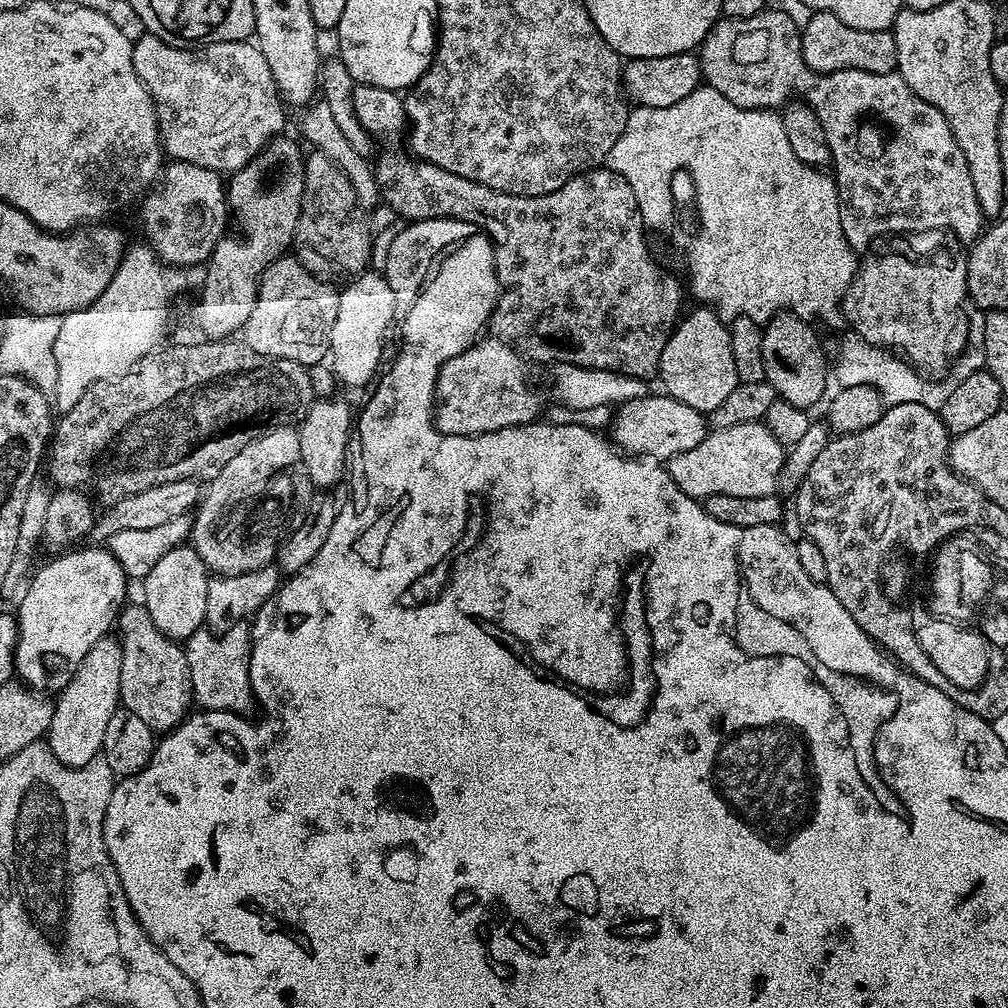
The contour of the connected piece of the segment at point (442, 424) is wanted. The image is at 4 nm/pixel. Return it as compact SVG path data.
M481 338L447 360L436 379L434 423L438 431L447 436L481 436L533 423L539 417L540 392L532 385L524 360L516 349L495 338Z

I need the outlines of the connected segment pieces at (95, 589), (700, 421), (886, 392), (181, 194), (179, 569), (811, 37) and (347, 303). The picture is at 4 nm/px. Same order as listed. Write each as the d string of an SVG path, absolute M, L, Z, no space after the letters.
M107 547L79 548L57 555L60 556L57 560L42 565L40 569L37 567L34 575L27 581L28 589L20 600L20 638L16 641L14 672L29 689L40 694L58 694L68 685L70 678L74 678L78 666L82 666L82 658L90 654L94 642L109 635L108 627L111 624L113 627L118 609L125 603L124 591L127 590L128 584L130 585L129 577L125 576L122 566Z
M649 394L619 405L616 421L612 424L610 436L625 453L667 462L674 454L694 450L702 438L709 434L705 413L694 410L667 394Z
M852 334L840 346L837 360L832 364L832 376L839 387L874 385L887 407L904 405L906 402L918 402L927 409L939 411L946 404L950 395L958 386L959 377L952 376L945 382L932 382L921 371L918 371L909 361L902 359L893 351L872 344L859 336Z
M181 160L169 163L163 169L158 187L149 191L143 200L139 205L140 220L148 235L147 243L169 266L203 265L211 256L217 240L225 239L224 227L228 220L230 224L230 209L226 184L219 172Z
M181 546L170 550L170 554L162 554L161 560L146 574L142 581L144 599L142 604L148 609L154 624L169 639L184 642L206 624L206 586L210 579L210 571L202 558L192 546Z
M813 11L809 21L802 27L802 58L812 72L837 72L853 68L874 74L897 71L896 37L891 31L867 32L842 22L829 12Z
M365 271L355 277L347 285L348 289L340 292L340 305L338 306L338 318L334 318L332 333L328 339L330 349L330 361L332 368L336 371L336 376L344 384L349 384L352 388L360 388L363 384L373 383L372 375L376 372L376 367L380 364L380 355L384 352L384 335L388 332L388 327L392 324L392 319L396 316L396 292L391 288L389 277L379 271Z

